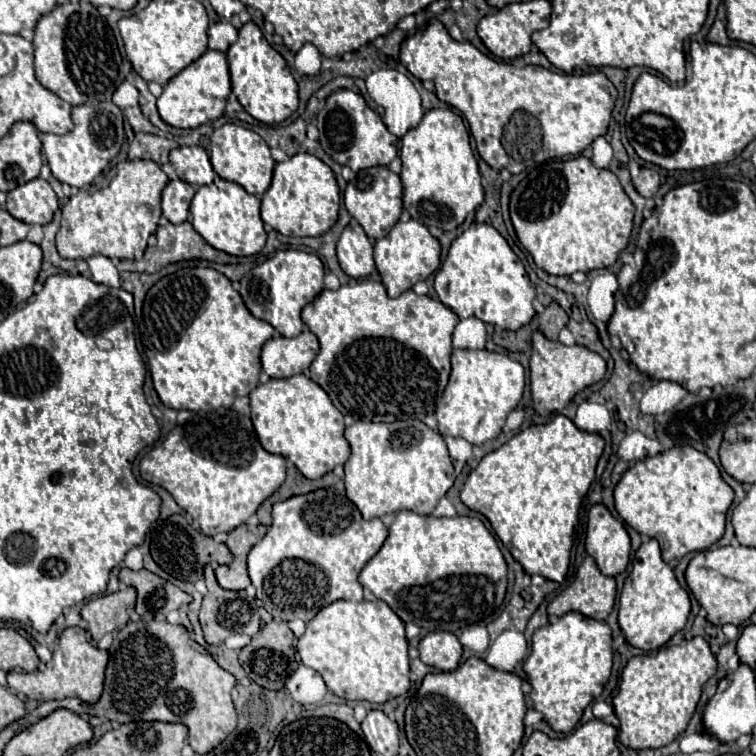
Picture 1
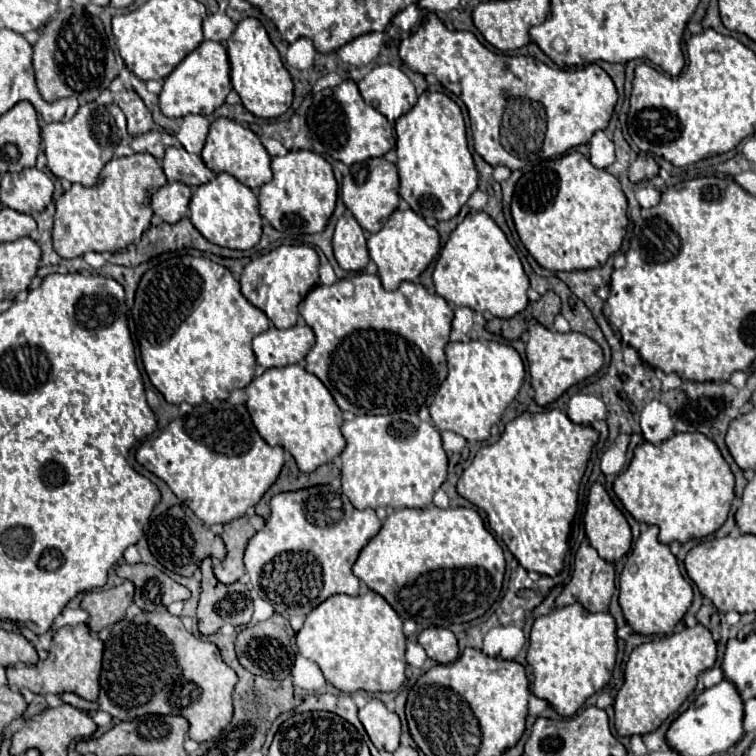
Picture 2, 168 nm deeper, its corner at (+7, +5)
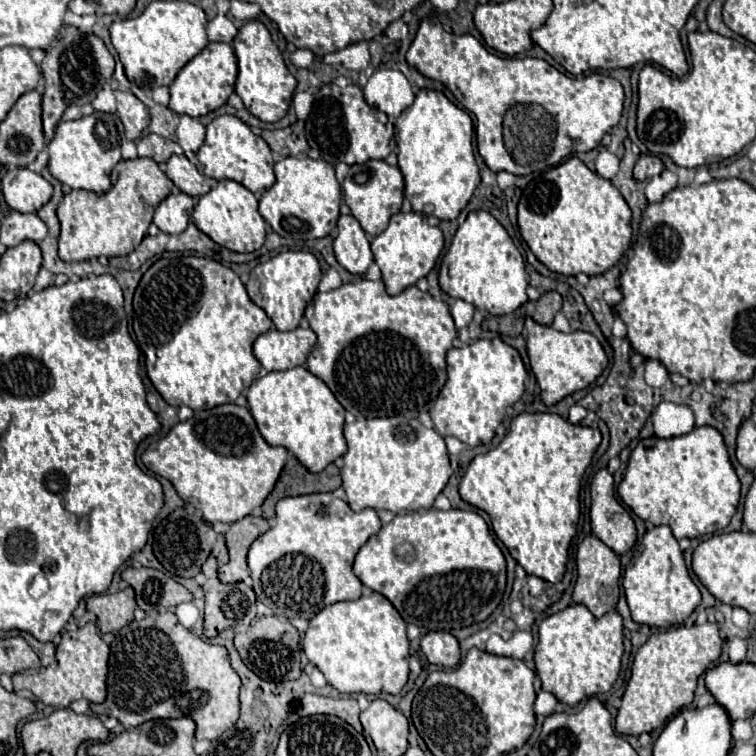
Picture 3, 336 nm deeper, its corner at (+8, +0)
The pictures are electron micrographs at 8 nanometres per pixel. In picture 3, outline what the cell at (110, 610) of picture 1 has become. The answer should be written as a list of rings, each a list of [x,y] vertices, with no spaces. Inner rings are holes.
[[[131,588],[115,594],[97,594],[87,600],[87,610],[97,616],[101,632],[115,632],[133,620],[135,594]]]

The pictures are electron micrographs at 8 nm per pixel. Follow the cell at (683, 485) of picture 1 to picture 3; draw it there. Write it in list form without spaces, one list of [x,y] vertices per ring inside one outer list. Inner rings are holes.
[[[701,426],[675,438],[641,440],[629,456],[617,494],[641,520],[653,526],[667,524],[681,540],[721,532],[737,510],[741,484],[729,462],[723,436],[711,426]]]

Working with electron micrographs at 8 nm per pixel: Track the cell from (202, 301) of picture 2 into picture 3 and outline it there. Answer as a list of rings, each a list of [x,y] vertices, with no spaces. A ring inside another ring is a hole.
[[[201,256],[161,258],[143,274],[133,296],[133,308],[133,332],[145,356],[147,376],[167,404],[189,406],[191,410],[215,408],[235,402],[257,378],[259,362],[251,346],[259,334],[273,328],[273,322],[251,302],[245,286],[231,268]]]

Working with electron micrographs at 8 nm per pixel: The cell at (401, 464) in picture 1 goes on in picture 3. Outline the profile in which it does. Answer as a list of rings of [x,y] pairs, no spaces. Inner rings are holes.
[[[403,416],[355,420],[353,424],[345,424],[343,434],[349,450],[343,456],[341,478],[347,502],[355,512],[373,508],[399,514],[403,510],[431,508],[451,476],[443,438],[419,420]]]

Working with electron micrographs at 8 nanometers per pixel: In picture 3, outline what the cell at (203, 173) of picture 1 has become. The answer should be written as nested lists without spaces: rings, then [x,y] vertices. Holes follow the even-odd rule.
[[[171,156],[165,164],[167,178],[185,194],[189,196],[203,196],[211,190],[213,180],[207,178],[197,170],[195,164],[191,164],[185,156]]]

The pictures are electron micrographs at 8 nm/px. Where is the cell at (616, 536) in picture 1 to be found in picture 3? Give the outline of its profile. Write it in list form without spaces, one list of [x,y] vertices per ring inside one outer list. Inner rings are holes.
[[[599,470],[589,488],[593,534],[617,556],[625,554],[633,548],[637,540],[637,530],[629,512],[615,498],[613,476],[607,470]]]

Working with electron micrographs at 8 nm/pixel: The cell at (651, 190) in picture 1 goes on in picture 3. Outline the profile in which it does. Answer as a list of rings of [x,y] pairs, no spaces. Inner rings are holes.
[[[641,156],[635,164],[635,170],[633,170],[633,176],[635,180],[649,180],[657,174],[663,172],[663,162],[659,156]]]

